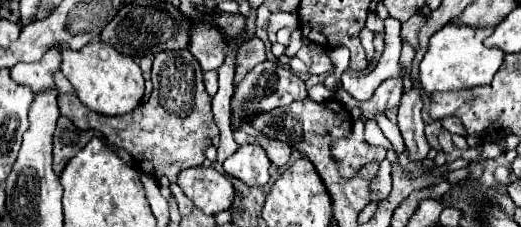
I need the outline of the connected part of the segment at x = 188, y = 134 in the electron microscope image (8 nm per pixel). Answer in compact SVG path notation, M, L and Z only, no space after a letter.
M189 49L157 53L151 81L153 93L149 101L125 115L99 115L87 109L77 95L59 95L59 111L75 127L93 129L95 133L105 135L111 145L127 149L141 171L155 177L165 175L175 183L183 169L205 161L205 149L211 145L211 139L219 135L219 129L211 113L211 97L203 85L203 69Z

